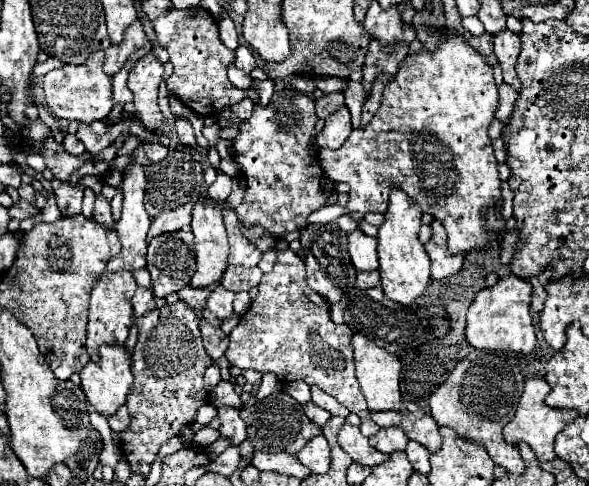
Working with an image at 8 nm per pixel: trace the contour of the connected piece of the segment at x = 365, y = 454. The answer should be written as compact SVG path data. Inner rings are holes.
M345 423L339 431L339 437L337 437L339 445L343 451L347 451L355 463L361 463L361 465L367 465L367 467L375 467L375 465L381 465L385 463L389 457L377 449L373 449L367 441L367 437L361 435L359 427L353 427L349 423Z

